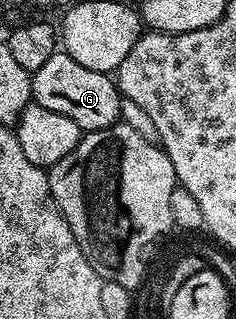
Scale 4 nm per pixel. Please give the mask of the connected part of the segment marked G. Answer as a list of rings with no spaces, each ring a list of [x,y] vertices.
[[[58,50],[38,70],[31,73],[32,97],[37,104],[46,106],[46,110],[55,110],[57,114],[66,114],[74,118],[84,132],[97,132],[117,123],[120,117],[121,94],[115,79],[107,72],[86,70],[79,62],[74,62],[67,52]]]

